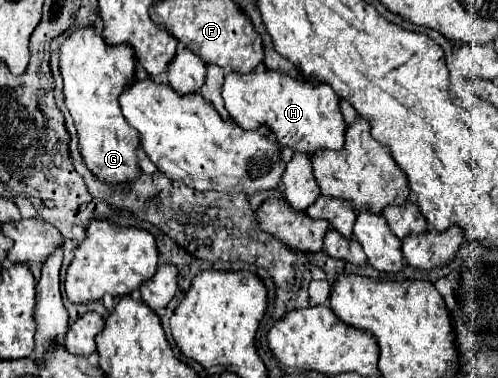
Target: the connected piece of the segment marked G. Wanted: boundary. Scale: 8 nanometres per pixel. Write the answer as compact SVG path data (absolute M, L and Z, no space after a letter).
M96 25L76 29L60 45L60 73L64 77L64 101L74 119L80 151L90 171L106 181L120 183L134 179L140 171L136 147L140 143L138 131L126 123L120 111L118 95L134 81L136 55L130 45L108 45L102 35L96 33Z

